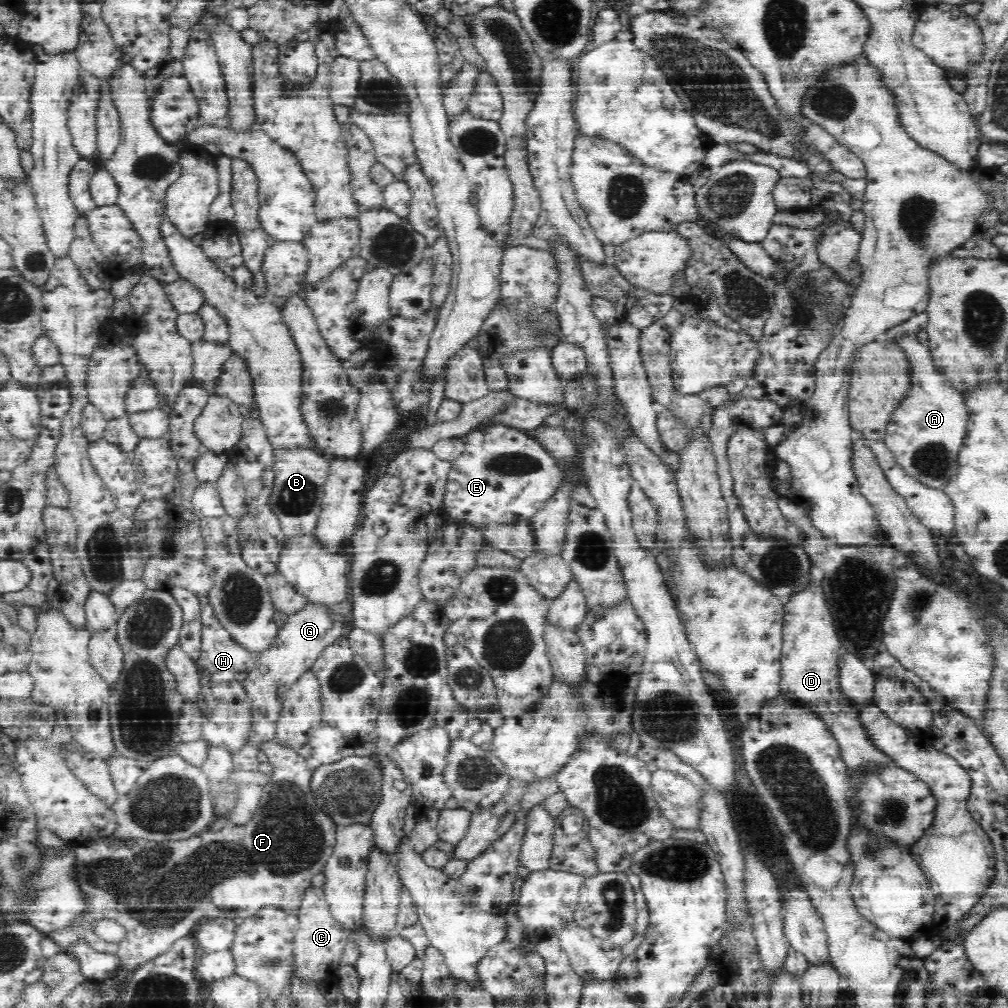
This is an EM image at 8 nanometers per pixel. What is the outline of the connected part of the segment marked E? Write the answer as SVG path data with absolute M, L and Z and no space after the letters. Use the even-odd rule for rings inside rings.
M500 422L487 423L462 437L465 442L464 452L456 460L451 461L452 470L448 476L444 508L450 514L450 520L488 526L488 524L513 524L527 521L536 515L564 485L568 483L568 475L560 469L556 457L544 448L540 441L530 437L525 431Z

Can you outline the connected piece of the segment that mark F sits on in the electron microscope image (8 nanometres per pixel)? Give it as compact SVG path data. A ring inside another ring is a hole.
M273 741L262 743L260 752L264 760L272 765L270 781L263 786L260 806L256 818L244 826L228 824L222 830L202 831L184 840L173 840L154 843L152 839L121 839L116 835L99 838L86 844L74 845L73 877L80 892L85 896L86 922L80 928L72 921L66 928L50 931L47 938L52 938L60 946L68 946L76 940L86 940L96 952L112 954L126 966L124 974L148 962L150 958L160 956L176 939L193 934L208 918L216 918L218 910L240 912L248 910L246 916L254 916L264 906L279 906L297 914L304 891L312 884L312 877L323 872L324 866L332 856L337 843L337 824L315 806L310 791L312 771L304 757L296 750L284 748ZM112 918L122 923L128 936L120 942L104 942L94 938L94 932L88 928L90 920Z

